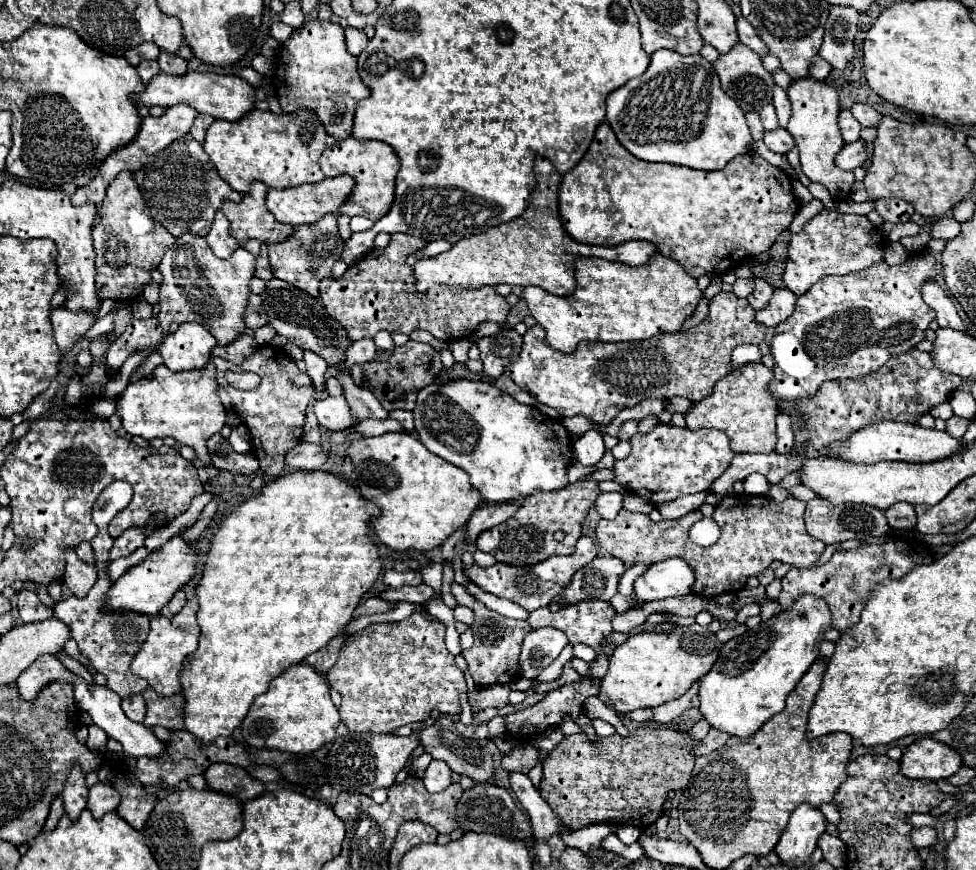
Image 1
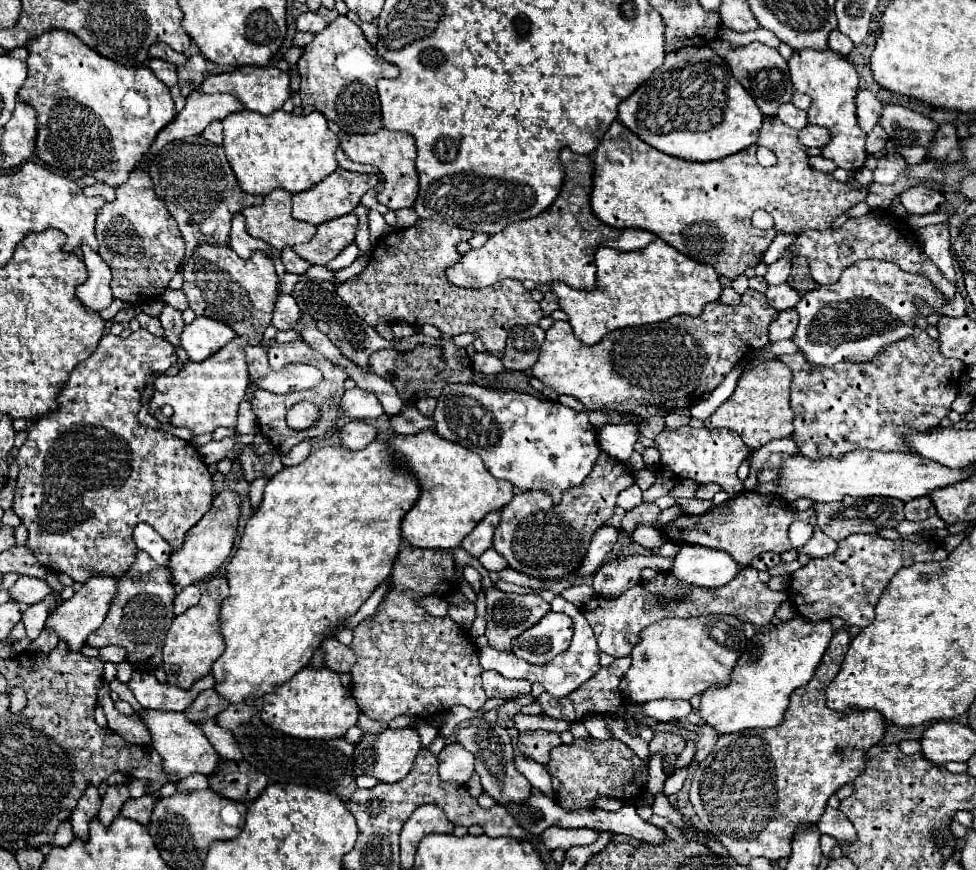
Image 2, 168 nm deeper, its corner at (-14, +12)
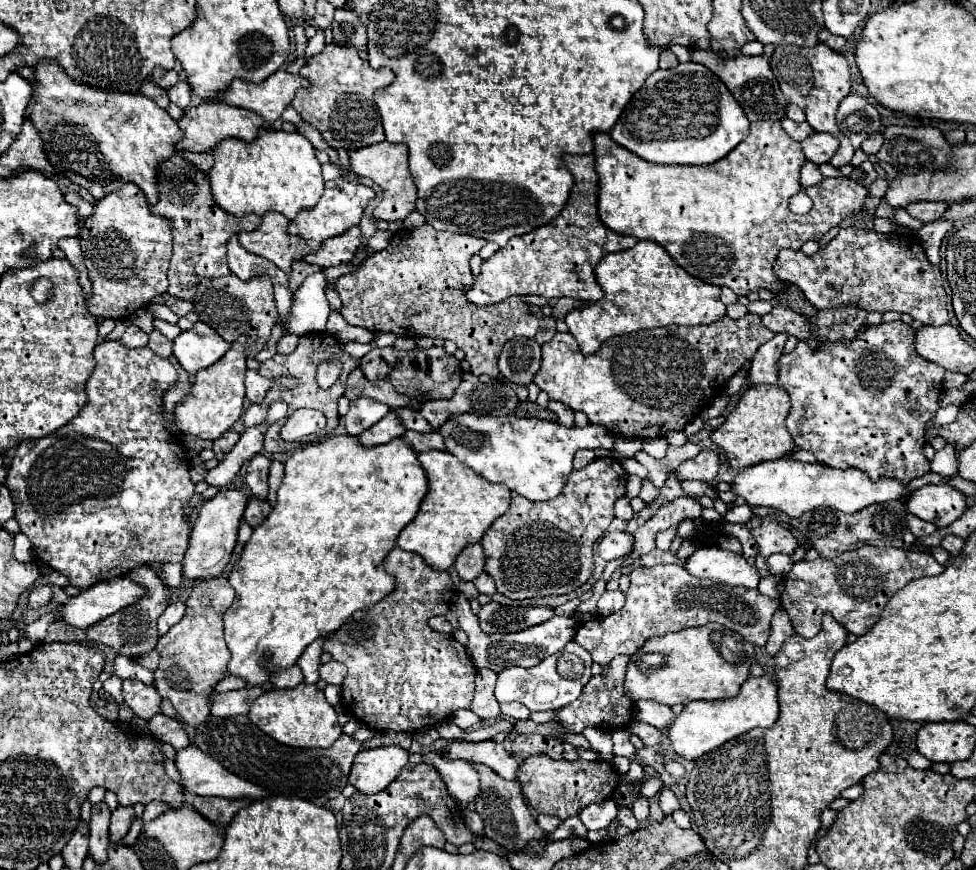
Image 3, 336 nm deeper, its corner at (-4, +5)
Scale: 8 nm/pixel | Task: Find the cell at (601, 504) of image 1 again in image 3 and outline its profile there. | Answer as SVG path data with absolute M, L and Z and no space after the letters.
M621 497L617 503L615 503L615 517L623 519L623 521L631 521L633 519L633 509L629 505L629 497Z

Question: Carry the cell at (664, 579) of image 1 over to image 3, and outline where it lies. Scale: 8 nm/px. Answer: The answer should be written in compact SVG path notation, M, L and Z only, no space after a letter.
M701 547L689 559L685 569L701 579L711 579L725 585L757 587L759 571L743 555L719 547Z

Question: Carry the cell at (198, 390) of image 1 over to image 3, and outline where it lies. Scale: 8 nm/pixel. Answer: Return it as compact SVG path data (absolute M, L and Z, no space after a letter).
M245 335L233 341L231 349L209 369L197 373L197 381L191 389L191 395L185 399L183 405L175 407L177 429L181 433L189 433L201 439L215 441L225 431L233 429L233 425L243 415L243 401L245 401Z

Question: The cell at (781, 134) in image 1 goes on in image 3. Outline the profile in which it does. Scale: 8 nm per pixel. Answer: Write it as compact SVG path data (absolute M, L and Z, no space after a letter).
M815 133L801 143L801 149L807 161L815 165L823 165L823 163L829 163L833 153L839 149L839 141L829 133Z

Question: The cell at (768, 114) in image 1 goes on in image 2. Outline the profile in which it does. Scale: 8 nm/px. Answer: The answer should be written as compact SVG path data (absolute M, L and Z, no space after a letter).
M787 102L787 104L783 104L783 106L779 108L777 118L779 118L783 124L787 124L787 126L791 126L791 128L795 128L795 130L801 130L801 128L807 124L807 114L805 114L803 110L795 108L791 102Z

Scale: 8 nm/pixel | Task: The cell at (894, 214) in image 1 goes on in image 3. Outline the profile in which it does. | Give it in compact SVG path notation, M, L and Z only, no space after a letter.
M915 203L915 205L909 205L907 207L907 213L923 223L929 223L929 221L937 221L943 217L943 213L947 211L947 203Z

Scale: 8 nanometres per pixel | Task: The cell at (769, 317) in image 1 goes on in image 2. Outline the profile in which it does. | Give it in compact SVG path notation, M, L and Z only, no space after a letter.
M789 308L789 310L781 310L779 316L771 322L769 326L769 340L777 342L777 340L785 340L791 338L791 334L795 334L795 326L799 322L799 314L797 310Z

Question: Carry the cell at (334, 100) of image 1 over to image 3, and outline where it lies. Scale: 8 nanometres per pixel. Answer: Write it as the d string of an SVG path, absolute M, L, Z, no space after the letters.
M331 43L325 45L319 55L307 59L301 75L307 77L313 85L301 89L291 107L323 135L329 147L355 151L385 141L381 115L373 101L373 93L393 83L395 75L391 69L383 67L377 71L367 61L363 61L355 49Z

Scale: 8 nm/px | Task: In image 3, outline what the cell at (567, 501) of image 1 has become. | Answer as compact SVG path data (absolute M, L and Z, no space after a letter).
M599 457L587 467L573 471L569 475L569 483L565 483L563 491L553 501L535 503L521 495L513 495L509 511L501 515L481 539L481 547L485 551L485 573L493 577L497 593L509 599L535 599L547 595L567 595L585 585L595 571L593 545L607 533L609 523L615 517L613 505L625 495L625 483L627 475L621 463L613 457Z

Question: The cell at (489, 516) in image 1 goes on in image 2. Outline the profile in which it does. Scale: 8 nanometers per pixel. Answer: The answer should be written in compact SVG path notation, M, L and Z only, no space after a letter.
M501 510L489 512L477 526L475 530L463 540L463 548L473 554L475 558L479 558L487 548L491 548L491 538L493 538L493 530L495 526L501 522Z

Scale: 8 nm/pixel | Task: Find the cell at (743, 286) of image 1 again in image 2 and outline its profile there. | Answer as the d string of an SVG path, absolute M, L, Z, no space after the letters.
M871 210L865 216L859 218L849 218L841 228L827 228L827 230L803 230L795 242L787 248L785 258L779 258L775 264L767 266L767 274L763 276L767 284L781 284L789 276L791 268L791 254L803 254L808 260L811 276L817 284L833 284L839 280L839 274L855 264L857 260L867 260L867 258L877 258L877 260L887 260L899 264L907 272L917 272L927 276L945 296L951 300L951 294L955 294L955 286L951 282L945 282L945 278L935 270L933 262L923 254L923 246L919 246L919 240L915 238L915 230L905 226L903 218L897 218L889 210Z

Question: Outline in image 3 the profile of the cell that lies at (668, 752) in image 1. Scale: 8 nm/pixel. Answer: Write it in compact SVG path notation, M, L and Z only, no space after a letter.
M533 755L527 757L519 769L517 779L521 785L521 793L527 799L527 803L543 815L557 815L561 819L567 819L569 815L579 815L579 811L591 803L601 803L605 799L613 797L615 787L619 785L619 773L611 763L605 761L565 761L565 759L551 759L545 755Z

